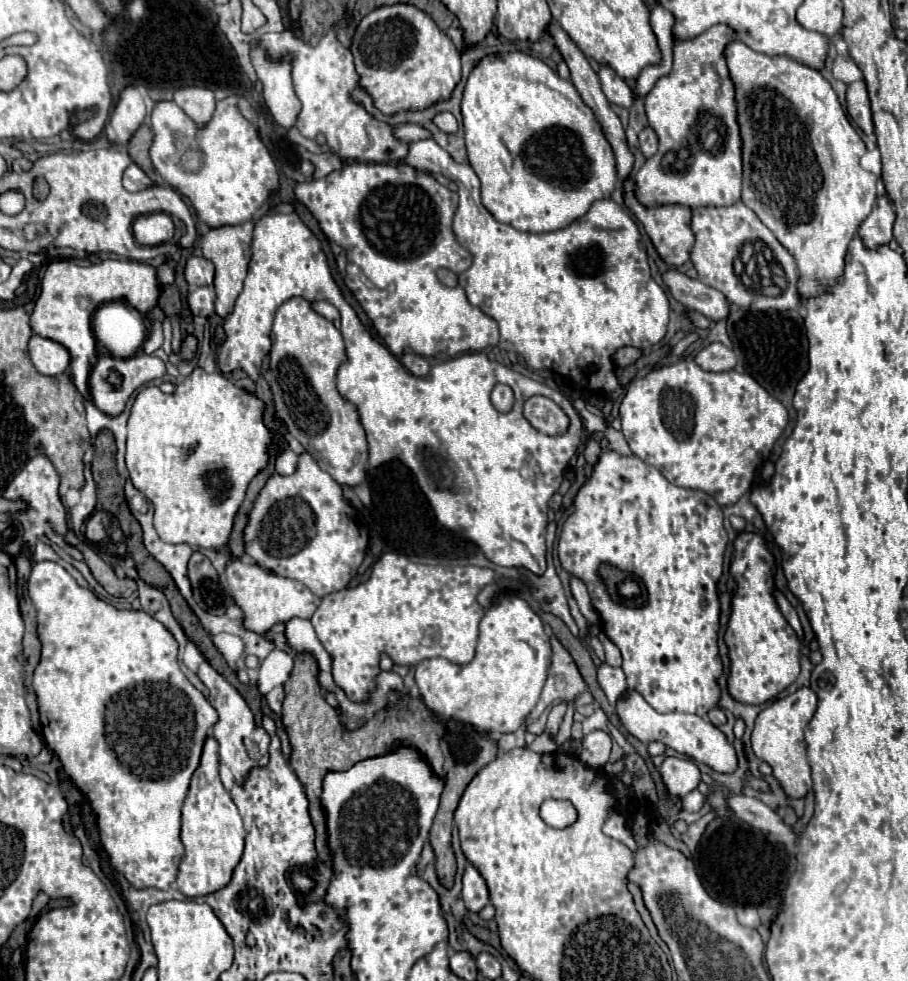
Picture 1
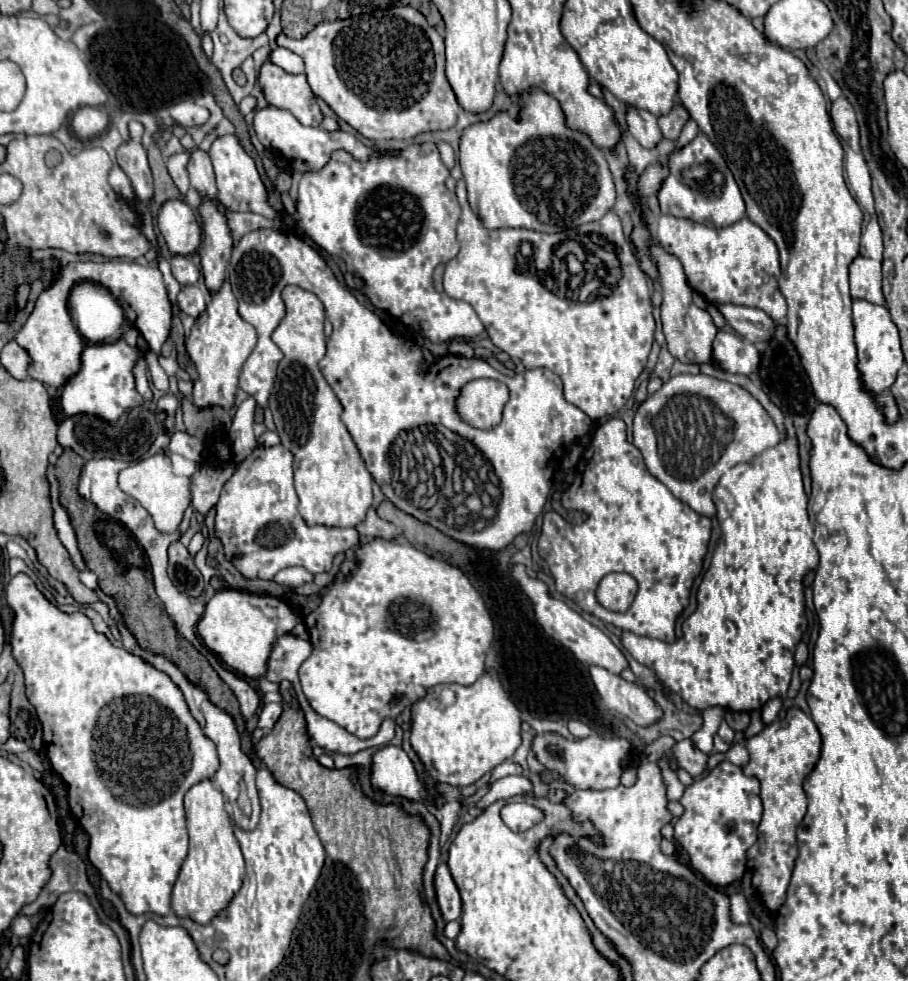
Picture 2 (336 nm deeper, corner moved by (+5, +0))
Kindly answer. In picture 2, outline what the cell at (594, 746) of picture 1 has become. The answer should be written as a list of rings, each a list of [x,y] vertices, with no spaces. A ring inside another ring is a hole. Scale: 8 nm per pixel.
[[[572,720],[572,722],[568,722],[568,730],[570,730],[570,734],[574,736],[574,738],[588,738],[590,736],[590,726],[588,724],[584,724],[584,722],[580,722],[580,720]]]

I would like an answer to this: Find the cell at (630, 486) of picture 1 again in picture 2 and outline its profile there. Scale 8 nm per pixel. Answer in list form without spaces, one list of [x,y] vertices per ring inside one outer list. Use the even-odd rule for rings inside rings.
[[[610,418],[598,426],[583,459],[586,459],[586,464],[580,472],[580,478],[564,492],[562,506],[566,510],[586,512],[588,518],[580,524],[572,524],[554,510],[546,512],[538,538],[538,554],[542,560],[546,560],[556,582],[556,590],[562,596],[570,598],[584,612],[632,634],[674,642],[676,618],[688,606],[690,586],[693,586],[694,579],[702,571],[706,546],[710,540],[710,520],[696,514],[688,504],[680,502],[660,480],[656,480],[646,470],[640,450],[626,438],[626,424],[622,418]],[[610,572],[628,572],[638,582],[634,602],[624,614],[610,612],[596,600],[596,588],[600,580]]]

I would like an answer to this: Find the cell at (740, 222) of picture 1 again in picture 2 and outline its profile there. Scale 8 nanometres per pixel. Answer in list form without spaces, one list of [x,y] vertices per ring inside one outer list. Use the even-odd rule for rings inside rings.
[[[660,216],[652,236],[658,246],[680,260],[688,284],[708,302],[754,306],[768,316],[786,316],[786,300],[778,288],[778,248],[772,238],[748,218],[726,228],[716,228],[676,216]]]

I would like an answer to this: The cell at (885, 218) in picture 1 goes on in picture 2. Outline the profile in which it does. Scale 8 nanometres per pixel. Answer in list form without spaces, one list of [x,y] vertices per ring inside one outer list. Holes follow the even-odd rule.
[[[858,256],[850,264],[850,292],[854,300],[868,300],[884,306],[882,296],[882,264],[864,256]]]

